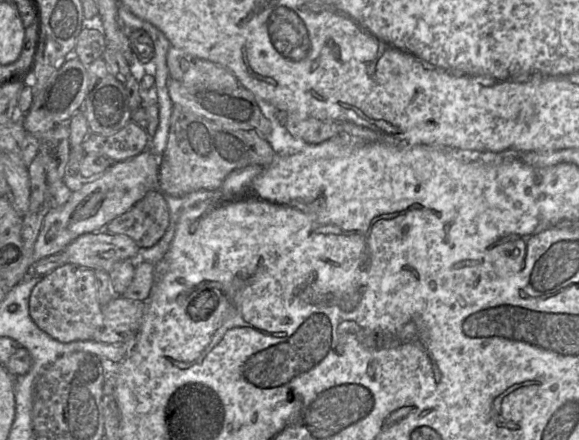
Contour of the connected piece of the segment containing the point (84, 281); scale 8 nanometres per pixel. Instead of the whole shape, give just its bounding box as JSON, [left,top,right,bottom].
[29,263,101,343]

